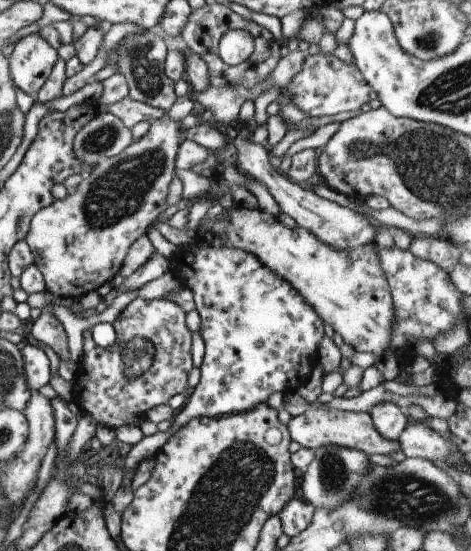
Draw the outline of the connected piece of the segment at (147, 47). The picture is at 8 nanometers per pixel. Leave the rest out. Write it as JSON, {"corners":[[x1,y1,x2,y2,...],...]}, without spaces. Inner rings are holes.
{"corners":[[148,29,142,34,130,34,117,45,119,72,124,74,129,86,129,97,132,100,144,102,156,108,162,108,166,113,176,100,175,82,166,76,164,61,168,44]]}

